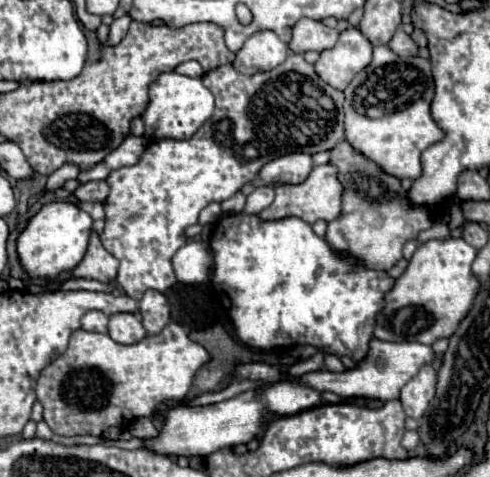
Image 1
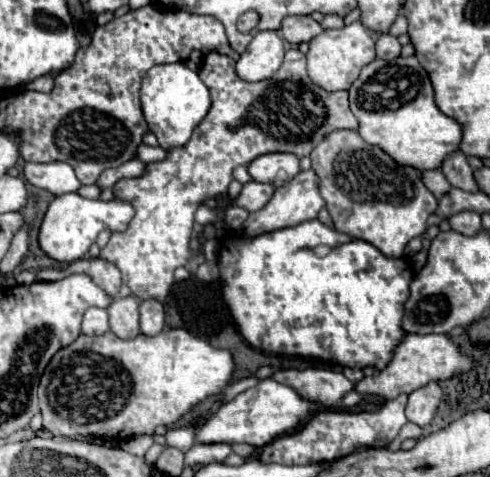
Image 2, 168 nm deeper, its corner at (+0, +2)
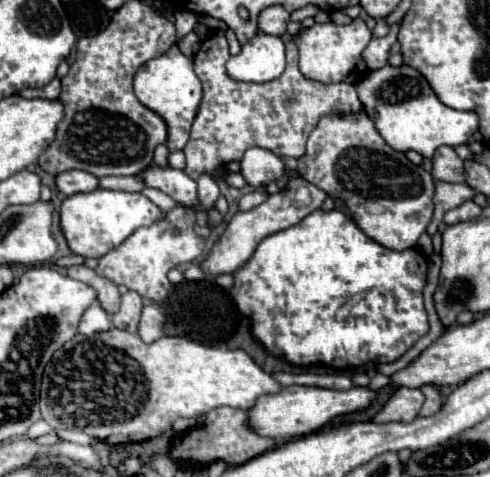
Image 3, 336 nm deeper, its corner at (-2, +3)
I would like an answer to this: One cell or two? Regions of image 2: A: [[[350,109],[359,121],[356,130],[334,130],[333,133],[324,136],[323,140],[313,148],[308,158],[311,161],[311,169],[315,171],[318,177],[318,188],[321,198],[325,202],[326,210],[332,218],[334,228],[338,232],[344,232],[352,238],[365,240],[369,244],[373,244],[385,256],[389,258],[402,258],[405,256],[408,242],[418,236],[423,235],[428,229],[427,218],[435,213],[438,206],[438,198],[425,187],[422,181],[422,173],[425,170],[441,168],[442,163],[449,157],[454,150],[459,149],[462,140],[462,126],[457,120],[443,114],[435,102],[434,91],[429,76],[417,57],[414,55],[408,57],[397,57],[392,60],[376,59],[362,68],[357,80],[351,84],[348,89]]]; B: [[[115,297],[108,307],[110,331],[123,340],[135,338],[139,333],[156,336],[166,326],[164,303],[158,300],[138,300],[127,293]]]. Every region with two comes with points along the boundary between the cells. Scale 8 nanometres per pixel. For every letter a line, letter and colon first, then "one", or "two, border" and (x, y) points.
A: two, border (358, 129), (357, 132), (367, 142), (380, 147), (398, 163), (411, 165), (421, 173)
B: two, border (140, 301), (138, 319), (140, 332)

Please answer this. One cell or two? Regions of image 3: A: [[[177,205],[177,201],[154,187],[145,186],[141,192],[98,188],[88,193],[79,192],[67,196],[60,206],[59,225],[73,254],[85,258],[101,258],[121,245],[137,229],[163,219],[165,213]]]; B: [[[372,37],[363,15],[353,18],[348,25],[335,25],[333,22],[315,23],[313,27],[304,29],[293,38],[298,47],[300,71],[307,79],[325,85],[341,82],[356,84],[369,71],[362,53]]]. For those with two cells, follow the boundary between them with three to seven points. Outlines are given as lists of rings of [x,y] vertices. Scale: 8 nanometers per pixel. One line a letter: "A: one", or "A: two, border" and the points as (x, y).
A: two, border (139, 192), (152, 202), (165, 212)
B: one

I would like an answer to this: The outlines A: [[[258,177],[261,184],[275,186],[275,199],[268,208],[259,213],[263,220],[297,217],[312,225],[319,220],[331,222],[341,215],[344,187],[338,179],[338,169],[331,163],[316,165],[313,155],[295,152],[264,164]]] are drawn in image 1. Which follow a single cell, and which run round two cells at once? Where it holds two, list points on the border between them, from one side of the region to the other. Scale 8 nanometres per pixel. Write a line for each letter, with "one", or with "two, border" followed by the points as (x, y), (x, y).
A: two, border (316, 165), (303, 181), (299, 183), (277, 184), (275, 186)

